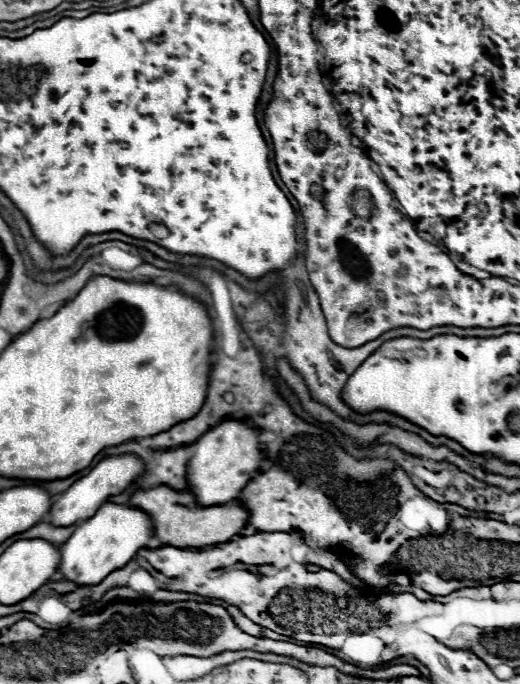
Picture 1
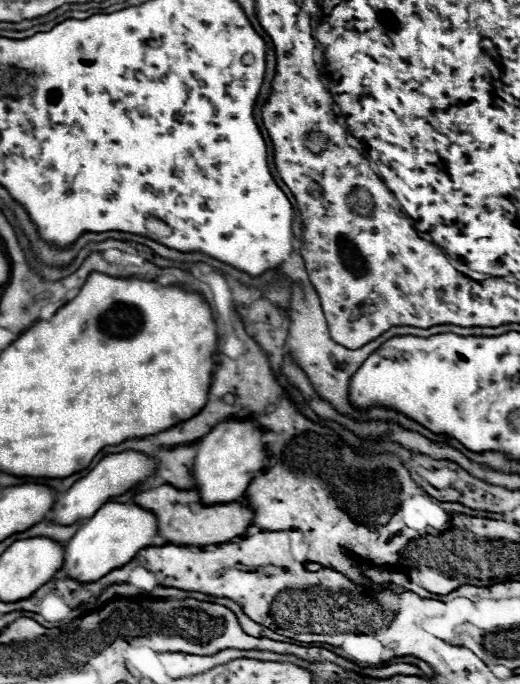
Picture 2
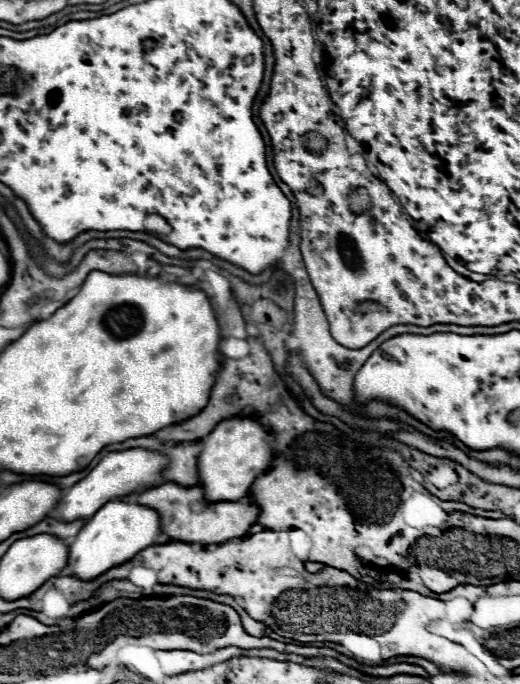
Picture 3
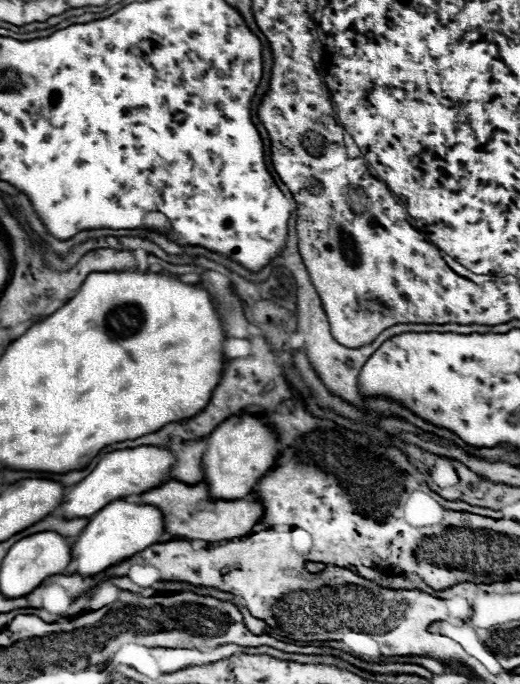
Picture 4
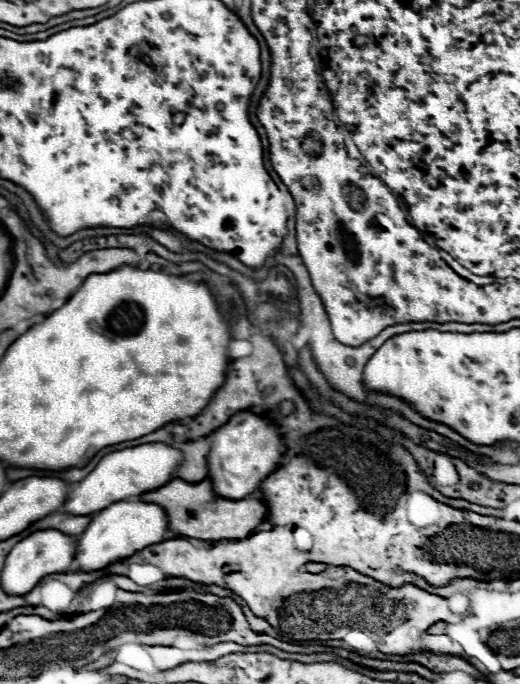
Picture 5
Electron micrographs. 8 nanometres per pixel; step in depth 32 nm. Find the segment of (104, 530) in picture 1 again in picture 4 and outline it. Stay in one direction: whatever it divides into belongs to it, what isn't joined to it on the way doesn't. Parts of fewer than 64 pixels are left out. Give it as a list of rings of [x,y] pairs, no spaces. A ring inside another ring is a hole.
[[[116,500],[108,506],[104,506],[100,512],[96,512],[88,526],[76,536],[72,546],[72,564],[70,570],[80,572],[82,576],[92,576],[108,566],[114,566],[128,556],[134,556],[136,552],[158,544],[164,536],[164,516],[162,512],[152,504],[130,504],[124,500]]]

